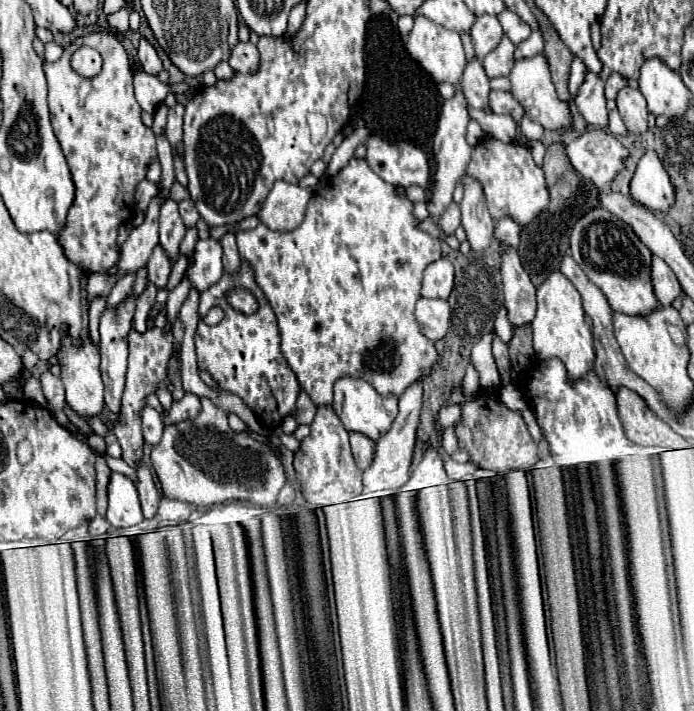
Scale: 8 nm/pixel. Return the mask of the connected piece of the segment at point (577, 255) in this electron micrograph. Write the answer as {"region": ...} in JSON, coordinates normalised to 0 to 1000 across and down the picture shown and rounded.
{"region":[[[857,293],[831,312],[823,326],[823,357],[846,391],[872,414],[886,439],[932,444],[950,430],[938,399],[938,352],[918,335],[906,315],[872,293]]]}

